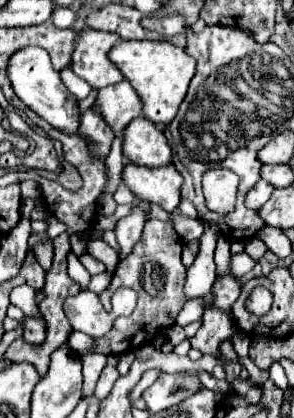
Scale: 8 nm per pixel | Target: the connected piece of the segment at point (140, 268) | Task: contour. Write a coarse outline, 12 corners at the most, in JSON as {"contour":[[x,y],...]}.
{"contour":[[147,220],[119,262],[111,296],[137,292],[95,352],[123,354],[175,324],[187,302],[183,244],[169,222]]}

